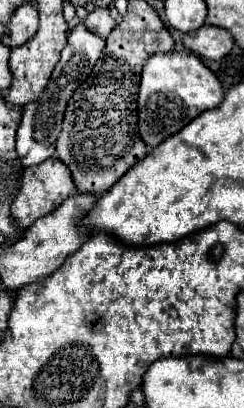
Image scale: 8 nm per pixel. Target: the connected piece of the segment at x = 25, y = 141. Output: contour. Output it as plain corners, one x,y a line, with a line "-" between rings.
81,23
69,31
67,45
61,51
61,59
53,69
49,85
35,97
35,101
27,103
25,111
23,111
23,121
21,121
19,131
17,131
17,155
21,157
21,163
25,167
39,165
45,159
55,155
55,141
57,141
61,127
63,127
63,115
65,115
67,101
71,99
75,89
91,75
93,65
101,57
103,47
105,47
105,39
89,33
85,29
85,25
81,25

